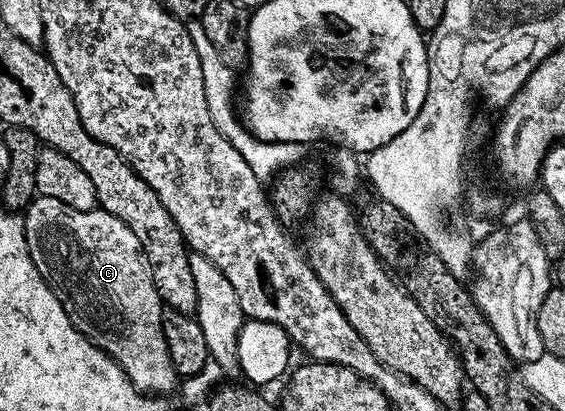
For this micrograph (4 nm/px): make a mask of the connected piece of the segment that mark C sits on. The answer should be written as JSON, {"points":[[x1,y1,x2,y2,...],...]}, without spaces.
{"points":[[40,195,34,197,28,209,24,210,23,220,25,222,25,238,27,239,29,254,39,271,39,275,52,287,54,295,61,300,61,306,67,311,71,323,81,334,88,337,89,342,97,346,98,349,104,351,128,375,133,386,140,389,141,392,150,395,165,395,161,393,171,392,176,385,178,388,179,374,171,363,171,355,167,351,167,339,163,335,163,323,161,322,163,302,153,282,153,270,149,267,149,258,145,250,141,248,141,241,135,235,135,231,131,231,127,227,127,223,123,223,118,217,108,213,106,209,98,207,91,211,75,211,75,207,67,207,67,203,59,203,59,199,51,199]]}

